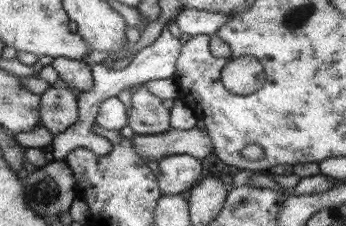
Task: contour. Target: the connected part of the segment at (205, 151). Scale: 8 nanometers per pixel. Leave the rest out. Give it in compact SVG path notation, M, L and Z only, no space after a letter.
M198 126L186 131L172 129L154 135L135 134L132 141L146 163L148 159L159 161L169 155L191 155L205 161L212 156L213 150L209 133Z

